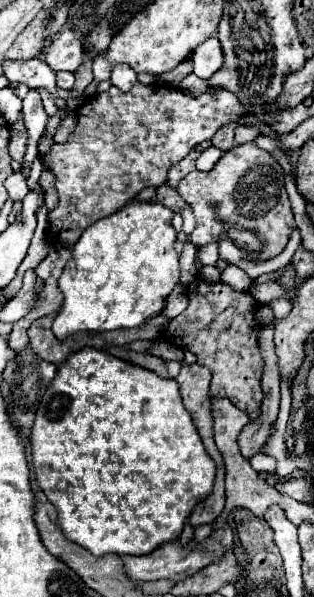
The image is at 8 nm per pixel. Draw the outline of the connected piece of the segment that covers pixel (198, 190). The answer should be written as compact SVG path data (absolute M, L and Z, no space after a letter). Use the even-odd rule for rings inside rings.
M254 143L232 147L220 157L212 171L192 171L178 183L176 189L182 199L194 209L198 227L194 233L190 233L190 239L196 247L220 241L222 235L226 235L226 225L232 223L256 231L256 235L264 243L264 251L250 255L258 261L266 261L284 251L290 233L296 229L288 193L284 189L284 169L268 151L258 149ZM210 201L216 201L216 209L212 209Z

